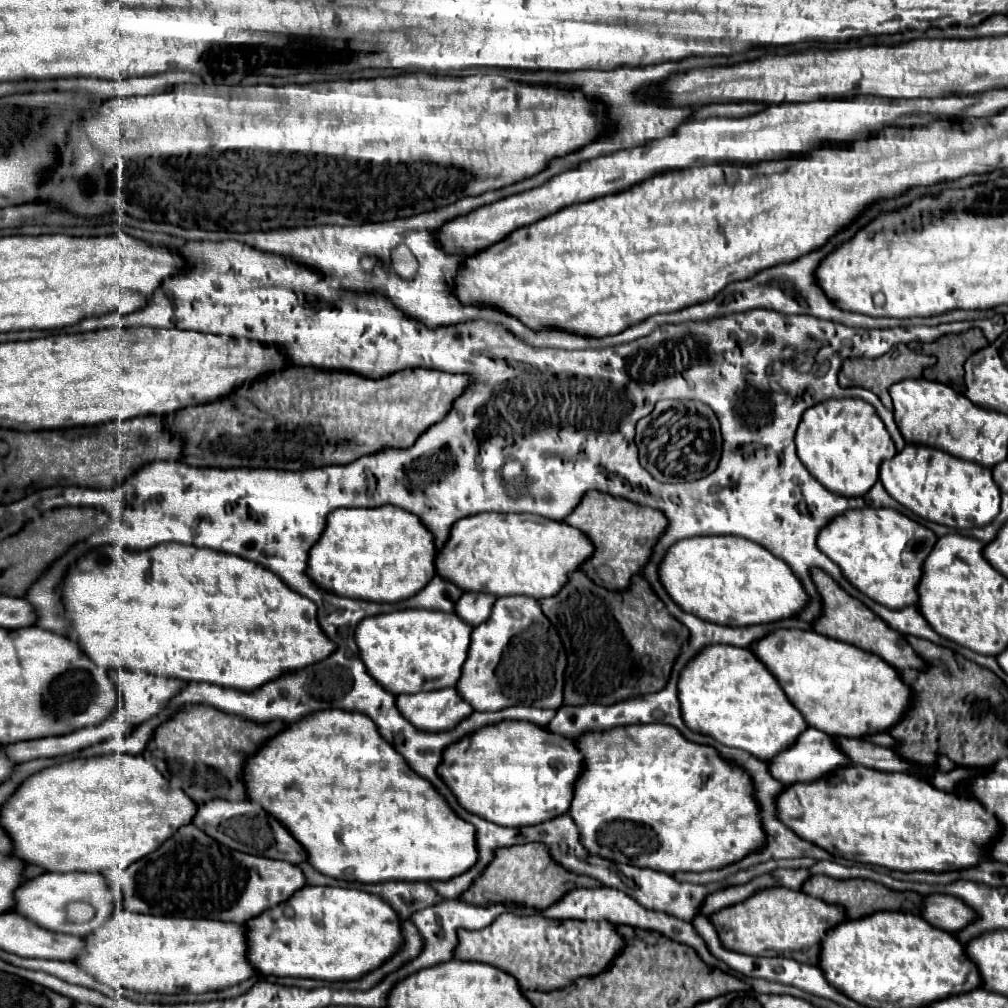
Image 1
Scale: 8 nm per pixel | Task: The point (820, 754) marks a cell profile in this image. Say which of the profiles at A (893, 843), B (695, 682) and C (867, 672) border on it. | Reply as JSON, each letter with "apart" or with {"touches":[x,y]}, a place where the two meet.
{"A":{"touches":[817,778]},"B":{"touches":[788,746]},"C":{"touches":[822,731]}}

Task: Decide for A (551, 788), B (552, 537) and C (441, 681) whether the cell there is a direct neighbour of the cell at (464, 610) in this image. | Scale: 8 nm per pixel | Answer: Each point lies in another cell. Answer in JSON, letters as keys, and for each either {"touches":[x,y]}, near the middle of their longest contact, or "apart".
{"A":"apart","B":{"touches":[479,593]},"C":{"touches":[462,619]}}

